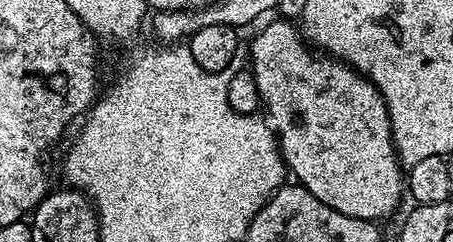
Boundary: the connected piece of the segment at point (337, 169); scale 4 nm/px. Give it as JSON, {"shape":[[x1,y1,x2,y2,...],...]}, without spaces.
{"shape":[[276,19,253,41,249,49,249,57,253,60,251,70,255,77,255,83,259,87,259,95,267,120,277,135,277,148,281,151,281,159,285,162,288,172,294,173,296,180,306,189,315,195,327,207,339,211,343,215,351,215,355,219,363,219,374,223,380,222,380,217,389,217,401,205,401,196,404,198,407,193,407,177,403,172,401,160,397,158,398,149,393,146,393,128,391,127,392,117,389,116,389,108,383,99,381,92,367,80,364,75,357,72,344,61,338,61,328,55,316,55,314,50,307,44,300,28,292,20]]}

